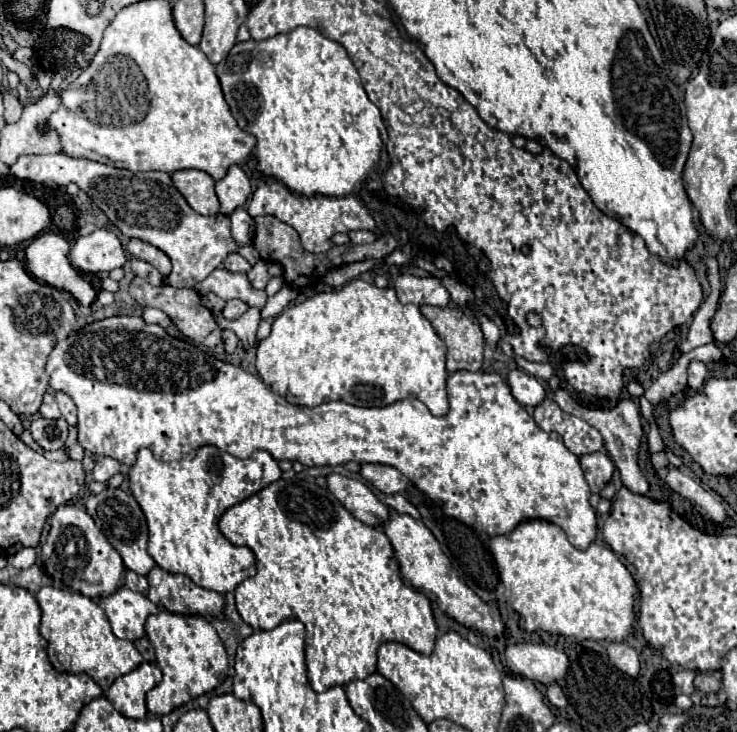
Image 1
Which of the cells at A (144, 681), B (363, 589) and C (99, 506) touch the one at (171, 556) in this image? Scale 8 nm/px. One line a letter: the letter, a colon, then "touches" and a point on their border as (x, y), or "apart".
A: apart
B: touches (243, 545)
C: touches (146, 524)

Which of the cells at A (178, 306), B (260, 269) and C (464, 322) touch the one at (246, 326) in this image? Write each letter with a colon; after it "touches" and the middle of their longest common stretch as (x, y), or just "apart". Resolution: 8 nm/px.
A: touches (217, 323)
B: apart
C: apart

